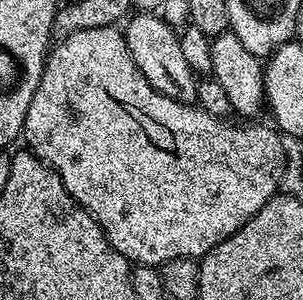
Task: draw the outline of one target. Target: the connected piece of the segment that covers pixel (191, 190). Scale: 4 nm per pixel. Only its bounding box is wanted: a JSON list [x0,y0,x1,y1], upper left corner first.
[22,27,284,265]

